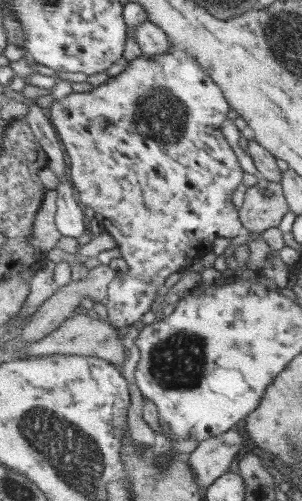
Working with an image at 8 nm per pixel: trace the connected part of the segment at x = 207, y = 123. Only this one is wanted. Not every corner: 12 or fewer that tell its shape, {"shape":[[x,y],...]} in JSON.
{"shape":[[179,46],[48,104],[129,327],[245,232],[232,106]]}

